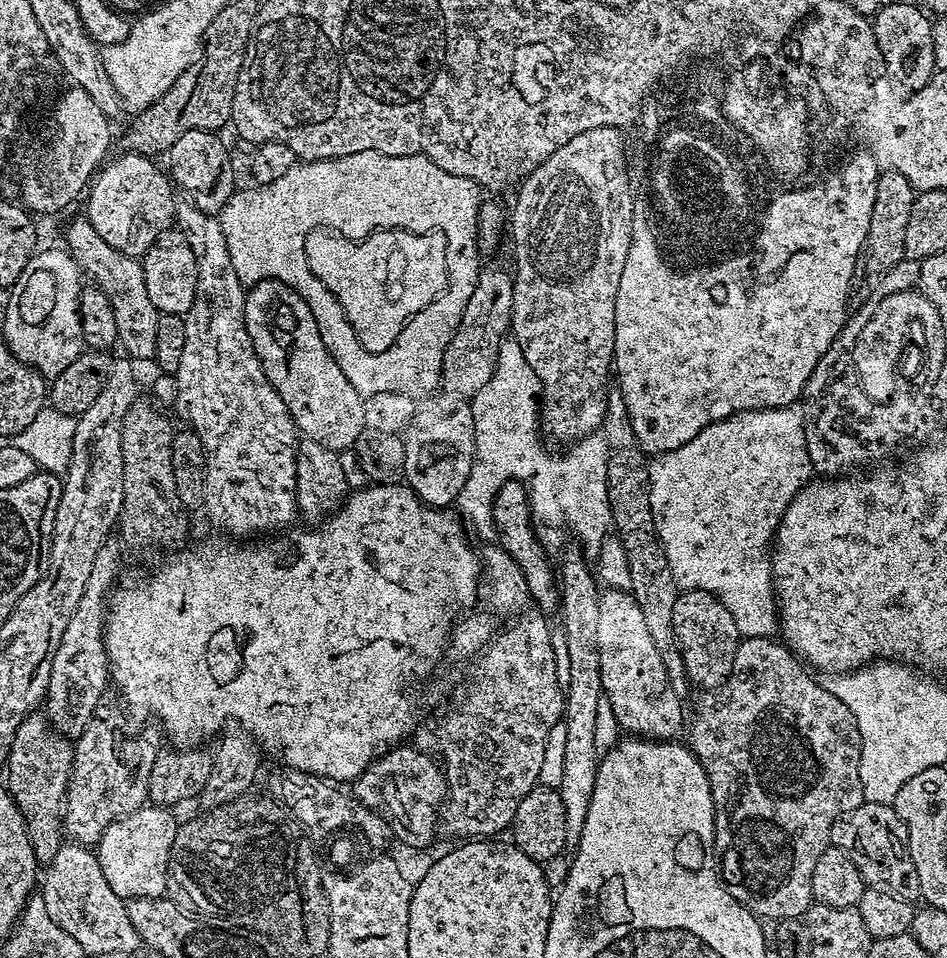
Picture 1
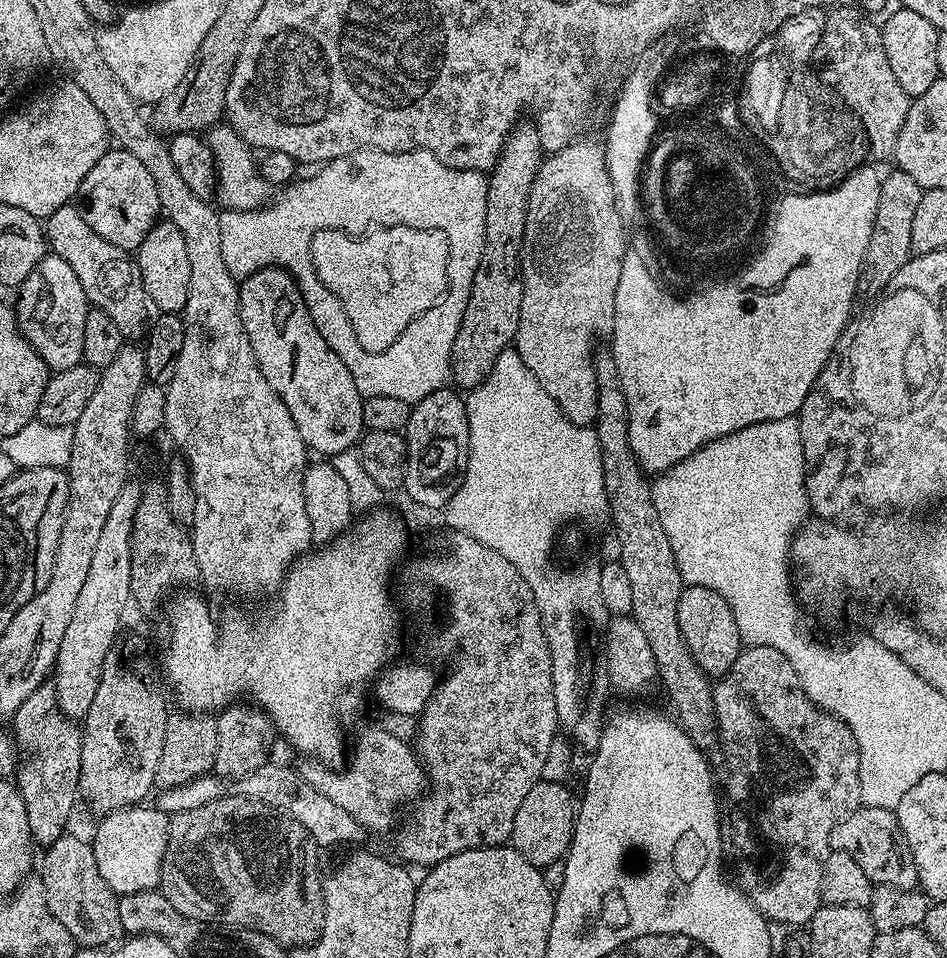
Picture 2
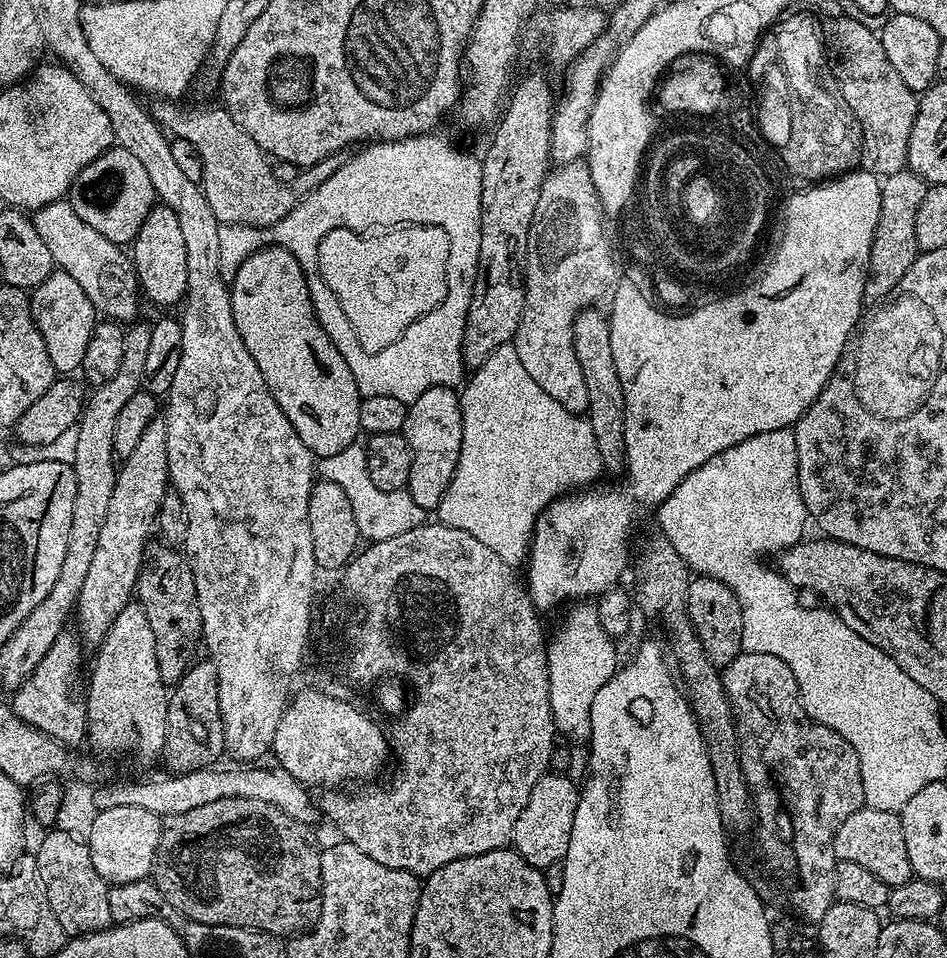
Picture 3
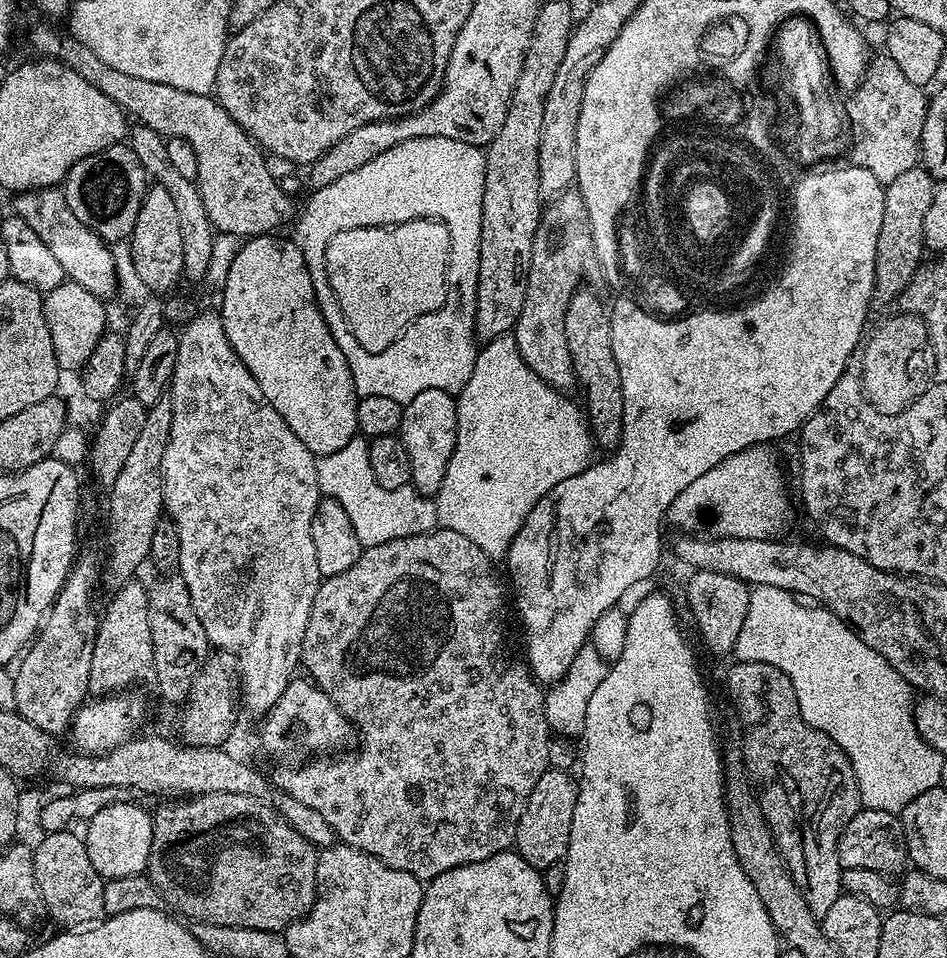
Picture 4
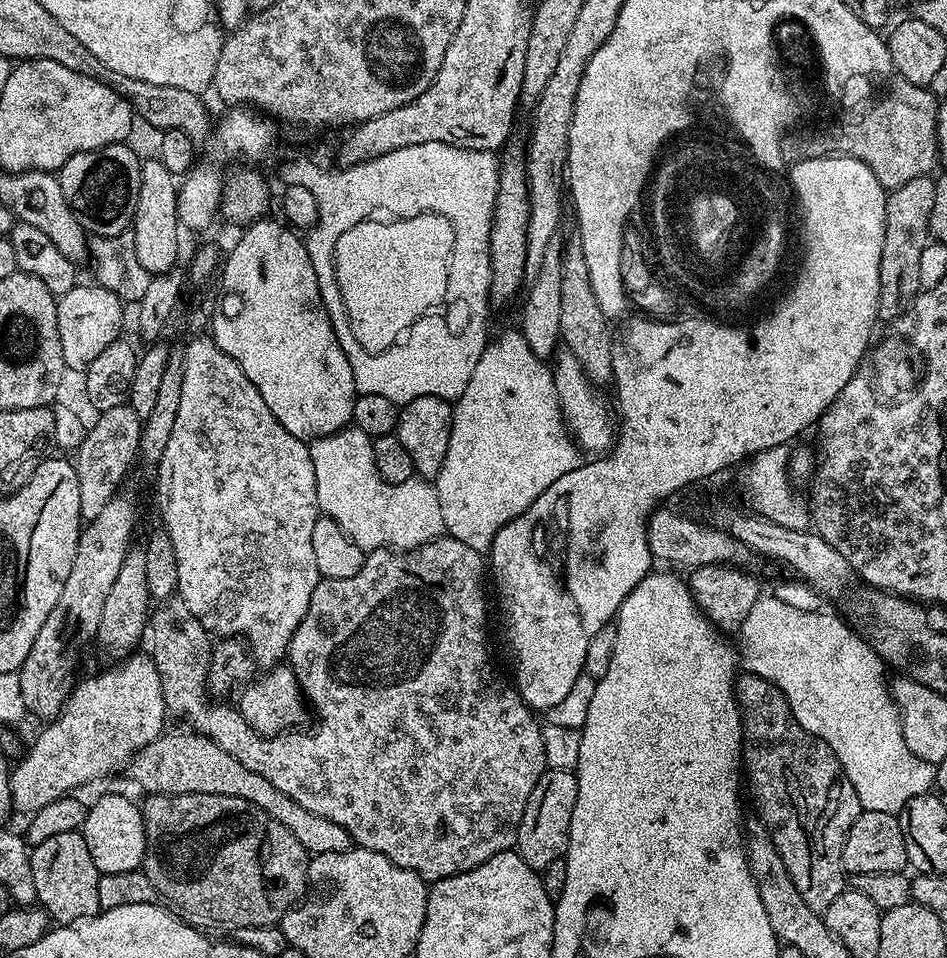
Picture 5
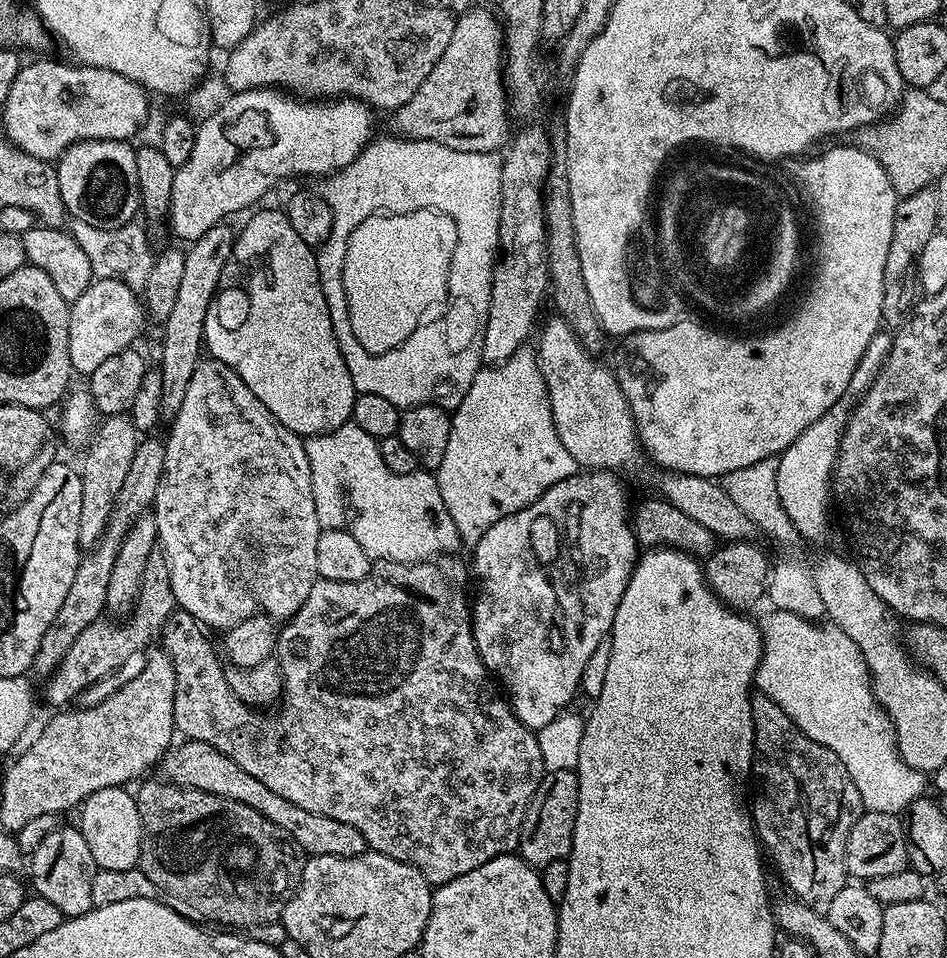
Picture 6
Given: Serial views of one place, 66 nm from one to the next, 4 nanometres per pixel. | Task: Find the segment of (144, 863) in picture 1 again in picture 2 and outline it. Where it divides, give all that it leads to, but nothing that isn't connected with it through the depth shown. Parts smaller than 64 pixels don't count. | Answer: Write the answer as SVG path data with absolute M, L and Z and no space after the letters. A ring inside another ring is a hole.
M148 806L119 808L116 812L107 813L101 819L104 821L97 826L96 833L90 836L94 862L98 862L98 874L102 874L102 882L106 882L117 897L151 892L160 883L170 816L161 808L144 807Z

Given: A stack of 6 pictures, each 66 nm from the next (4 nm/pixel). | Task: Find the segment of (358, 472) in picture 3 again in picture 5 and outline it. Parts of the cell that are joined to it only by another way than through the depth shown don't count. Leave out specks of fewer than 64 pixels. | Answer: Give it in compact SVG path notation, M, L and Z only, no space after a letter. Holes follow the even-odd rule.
M349 426L322 440L314 440L308 444L308 453L314 462L314 486L318 494L317 509L334 522L338 522L338 526L342 526L346 535L359 548L365 550L377 548L418 550L423 544L429 544L439 536L445 535L442 506L438 503L435 483L424 478L413 478L397 484L386 482L374 462L372 441L373 437L354 426Z

